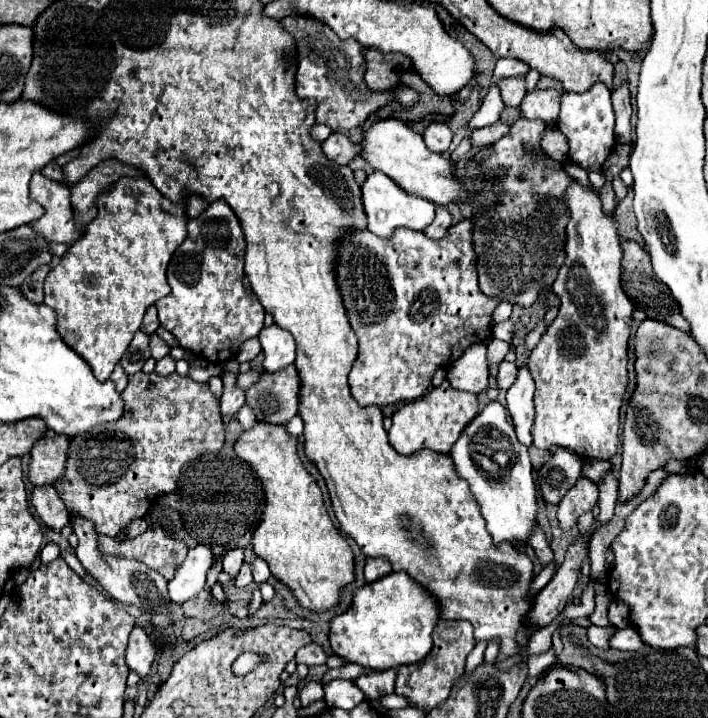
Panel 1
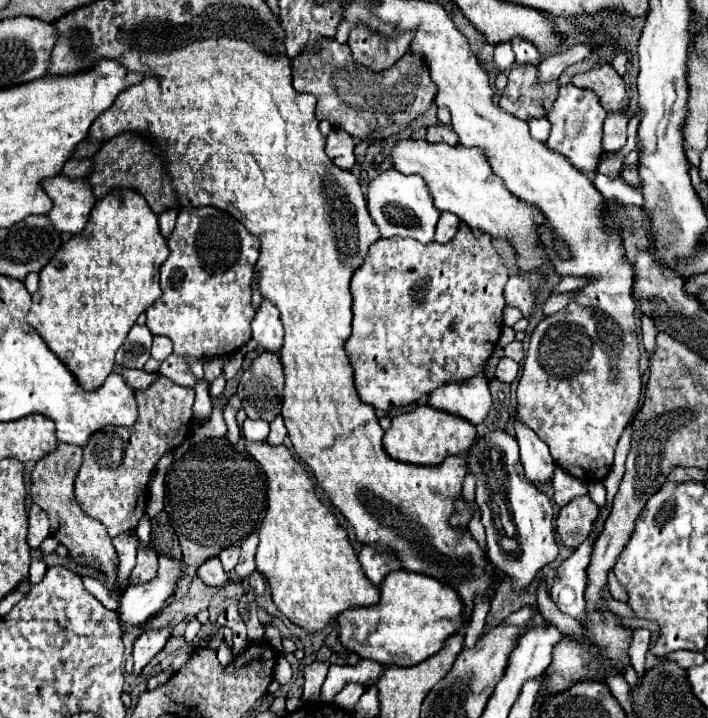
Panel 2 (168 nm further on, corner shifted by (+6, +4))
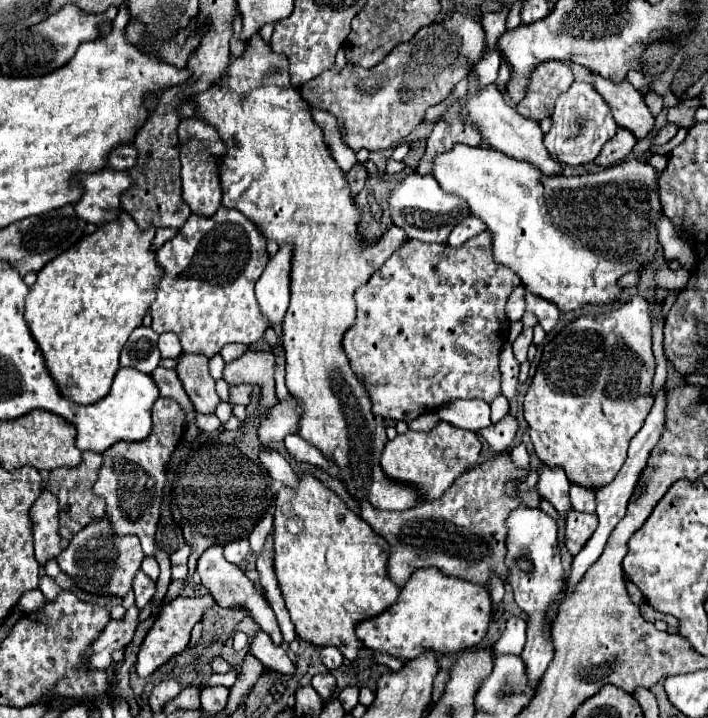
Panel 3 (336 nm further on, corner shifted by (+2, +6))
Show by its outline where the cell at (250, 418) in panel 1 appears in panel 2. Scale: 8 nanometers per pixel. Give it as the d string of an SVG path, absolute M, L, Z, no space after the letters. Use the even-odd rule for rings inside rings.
M247 418L243 422L243 436L247 440L263 440L263 438L267 438L267 434L269 434L267 422L263 422L263 420L251 420L251 418Z

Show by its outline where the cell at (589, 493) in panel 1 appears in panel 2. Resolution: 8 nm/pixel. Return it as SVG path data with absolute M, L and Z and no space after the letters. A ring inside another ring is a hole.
M587 494L565 504L557 514L557 532L561 542L571 548L577 548L581 542L585 542L597 514L599 506L595 506Z

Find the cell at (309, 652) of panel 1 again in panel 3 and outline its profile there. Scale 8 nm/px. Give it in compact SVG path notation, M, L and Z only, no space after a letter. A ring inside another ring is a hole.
M327 646L327 648L321 648L321 662L325 664L327 670L337 670L345 664L345 658L341 656L341 652L333 646Z

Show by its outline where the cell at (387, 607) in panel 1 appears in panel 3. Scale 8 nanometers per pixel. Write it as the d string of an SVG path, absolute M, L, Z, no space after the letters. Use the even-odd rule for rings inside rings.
M439 568L417 570L401 588L397 604L387 612L357 626L357 636L365 648L413 660L427 650L453 656L459 650L477 646L489 628L493 614L491 596L485 586L451 578Z

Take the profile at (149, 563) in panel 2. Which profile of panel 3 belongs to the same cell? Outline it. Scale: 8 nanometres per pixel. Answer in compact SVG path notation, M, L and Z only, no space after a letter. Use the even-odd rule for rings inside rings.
M139 570L139 574L135 576L135 606L137 610L143 610L147 606L147 602L153 598L155 594L155 582L145 576L145 572Z

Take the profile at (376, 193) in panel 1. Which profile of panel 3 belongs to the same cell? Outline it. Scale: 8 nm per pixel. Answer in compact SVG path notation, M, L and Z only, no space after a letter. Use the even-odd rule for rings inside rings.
M411 172L403 182L397 184L389 202L391 202L393 222L399 228L403 228L409 238L417 238L423 242L445 244L451 230L459 224L459 220L469 216L469 206L463 202L463 198L443 192L439 188L439 182L431 174L419 176L417 172Z

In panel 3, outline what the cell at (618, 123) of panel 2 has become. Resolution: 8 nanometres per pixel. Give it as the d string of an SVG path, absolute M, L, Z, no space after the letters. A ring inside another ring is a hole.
M619 128L615 138L611 138L611 142L607 142L607 146L603 146L603 150L601 150L599 158L595 160L595 164L603 166L603 168L613 166L615 162L623 160L633 150L635 144L637 144L637 140L633 138L633 134L627 134L627 130Z

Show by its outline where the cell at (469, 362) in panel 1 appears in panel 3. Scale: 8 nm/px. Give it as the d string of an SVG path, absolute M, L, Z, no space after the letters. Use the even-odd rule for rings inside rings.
M459 400L449 402L447 406L437 410L439 418L451 426L477 432L491 424L489 420L489 404L479 400Z

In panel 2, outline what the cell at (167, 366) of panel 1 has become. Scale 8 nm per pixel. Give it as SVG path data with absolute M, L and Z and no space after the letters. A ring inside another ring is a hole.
M171 354L169 358L165 358L161 362L159 374L167 376L169 380L173 380L175 384L181 384L181 386L191 386L191 388L195 386L195 376L191 374L191 370L187 368L185 360L179 354Z

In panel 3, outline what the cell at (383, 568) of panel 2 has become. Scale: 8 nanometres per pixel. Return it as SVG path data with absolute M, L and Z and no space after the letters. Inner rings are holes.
M505 450L505 452L497 454L497 456L493 456L491 460L481 462L479 466L471 468L463 476L459 476L453 482L453 486L435 502L423 502L423 504L413 506L413 508L403 510L403 512L381 512L377 508L373 508L367 500L361 499L361 518L369 526L373 526L391 546L389 564L387 564L387 572L391 576L391 580L397 586L405 586L415 570L435 566L435 568L443 570L449 576L463 578L463 580L469 580L469 582L475 582L475 584L483 584L483 586L489 584L491 576L499 576L503 582L507 582L509 568L505 566L505 554L507 554L507 526L505 526L505 520L521 504L531 506L531 508L539 508L541 496L533 488L533 490L527 490L527 492L517 490L517 496L511 498L507 494L505 484L511 482L511 480L521 484L521 482L527 480L527 474L529 474L529 470L527 468L517 468L513 458L511 458L511 454L509 454L509 450Z

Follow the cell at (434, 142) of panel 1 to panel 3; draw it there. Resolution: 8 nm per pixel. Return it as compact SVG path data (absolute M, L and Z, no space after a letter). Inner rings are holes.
M447 110L437 120L431 136L427 138L427 150L421 158L421 166L417 168L417 174L431 172L431 162L435 156L451 150L455 144L467 144L467 146L479 146L481 132L471 126L465 118L461 118L459 110Z

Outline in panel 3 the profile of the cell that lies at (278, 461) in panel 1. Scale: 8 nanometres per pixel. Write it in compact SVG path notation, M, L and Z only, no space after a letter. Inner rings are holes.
M311 474L299 478L297 492L285 486L279 488L273 496L271 512L275 516L275 572L299 638L321 648L335 646L349 662L355 662L359 658L359 650L363 648L355 634L355 626L385 612L397 602L401 592L401 588L395 586L395 582L391 582L387 576L389 544L379 534L375 534L371 526L363 522L353 510L349 510L333 490L325 488Z

